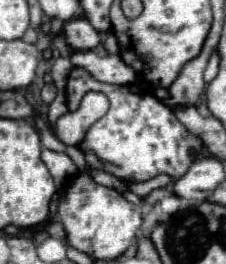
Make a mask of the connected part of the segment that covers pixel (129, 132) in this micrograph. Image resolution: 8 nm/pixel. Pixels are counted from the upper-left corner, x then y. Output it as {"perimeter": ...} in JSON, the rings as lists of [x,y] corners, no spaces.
{"perimeter":[[[76,67],[68,77],[68,109],[76,111],[80,99],[86,91],[102,91],[110,99],[108,113],[98,119],[84,135],[78,145],[80,151],[92,151],[100,161],[108,163],[106,173],[124,179],[128,183],[142,183],[158,173],[168,173],[172,179],[178,179],[192,165],[190,149],[202,151],[202,143],[198,137],[186,131],[186,127],[176,119],[174,111],[158,101],[150,93],[132,91],[126,85],[108,85],[92,79],[92,75],[80,67]]]}

